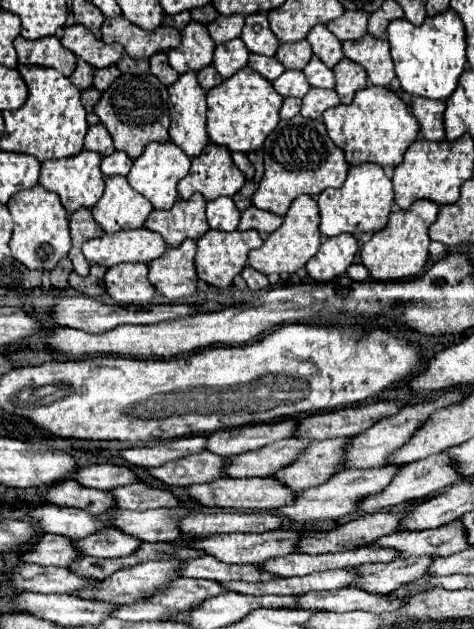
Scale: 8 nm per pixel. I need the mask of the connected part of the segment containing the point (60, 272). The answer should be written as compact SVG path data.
M63 257L59 261L59 265L51 271L51 285L53 287L67 287L67 277L69 277L71 271L73 271L71 261L67 257Z

